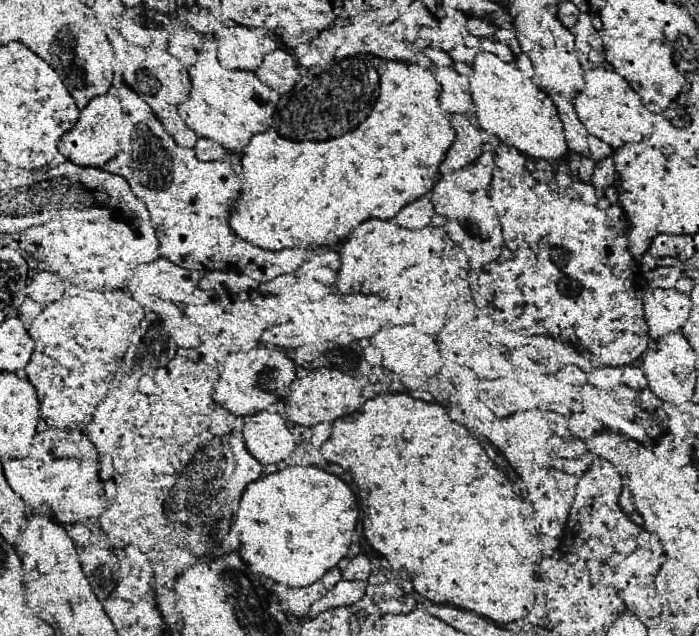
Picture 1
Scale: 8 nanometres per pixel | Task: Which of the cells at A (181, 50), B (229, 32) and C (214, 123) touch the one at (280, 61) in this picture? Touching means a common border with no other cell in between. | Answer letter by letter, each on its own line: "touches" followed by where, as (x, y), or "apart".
A: apart
B: touches (260, 63)
C: touches (265, 84)

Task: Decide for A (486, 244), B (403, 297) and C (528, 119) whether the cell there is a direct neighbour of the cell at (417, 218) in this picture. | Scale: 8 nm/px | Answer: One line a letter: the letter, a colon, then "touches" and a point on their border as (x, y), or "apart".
A: touches (430, 201)
B: touches (408, 228)
C: apart

